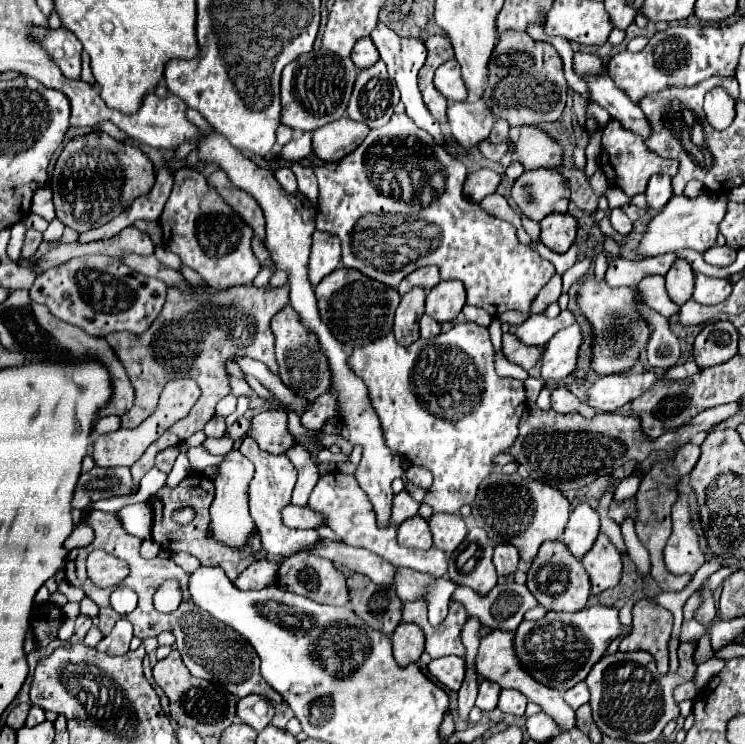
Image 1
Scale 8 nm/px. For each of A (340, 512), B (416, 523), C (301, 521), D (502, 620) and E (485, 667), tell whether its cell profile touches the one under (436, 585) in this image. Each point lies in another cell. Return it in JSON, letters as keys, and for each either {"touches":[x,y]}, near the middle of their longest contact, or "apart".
{"A":{"touches":[421,571]},"B":"apart","C":"apart","D":{"touches":[453,592]},"E":"apart"}

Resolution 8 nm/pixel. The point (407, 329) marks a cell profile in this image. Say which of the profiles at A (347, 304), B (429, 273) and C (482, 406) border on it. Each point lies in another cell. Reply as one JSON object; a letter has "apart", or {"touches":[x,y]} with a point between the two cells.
{"A":{"touches":[394,313]},"B":{"touches":[413,288]},"C":{"touches":[401,343]}}

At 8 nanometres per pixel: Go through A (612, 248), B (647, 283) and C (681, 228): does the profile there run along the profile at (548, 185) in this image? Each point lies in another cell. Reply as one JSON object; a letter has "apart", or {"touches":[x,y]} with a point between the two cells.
{"A":"apart","B":"apart","C":"apart"}

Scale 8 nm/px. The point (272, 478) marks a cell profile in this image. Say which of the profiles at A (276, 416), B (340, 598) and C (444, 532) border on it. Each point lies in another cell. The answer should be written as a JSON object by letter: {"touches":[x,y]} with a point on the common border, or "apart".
{"A":{"touches":[261,448]},"B":{"touches":[293,554]},"C":"apart"}

